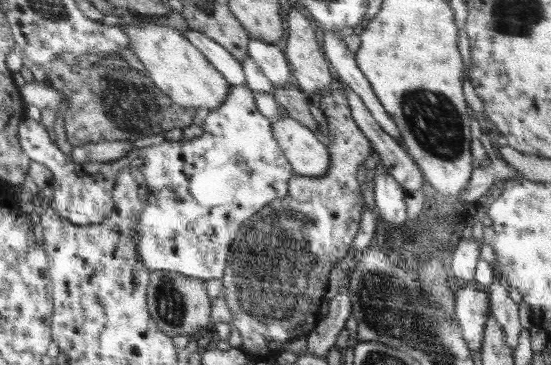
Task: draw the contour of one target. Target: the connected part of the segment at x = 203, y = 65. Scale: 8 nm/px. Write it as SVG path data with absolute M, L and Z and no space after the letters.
M129 21L120 25L129 38L129 47L145 66L152 82L164 91L173 103L181 107L197 108L200 114L215 110L231 91L231 83L217 71L200 48L196 48L179 30L153 23L138 24Z

